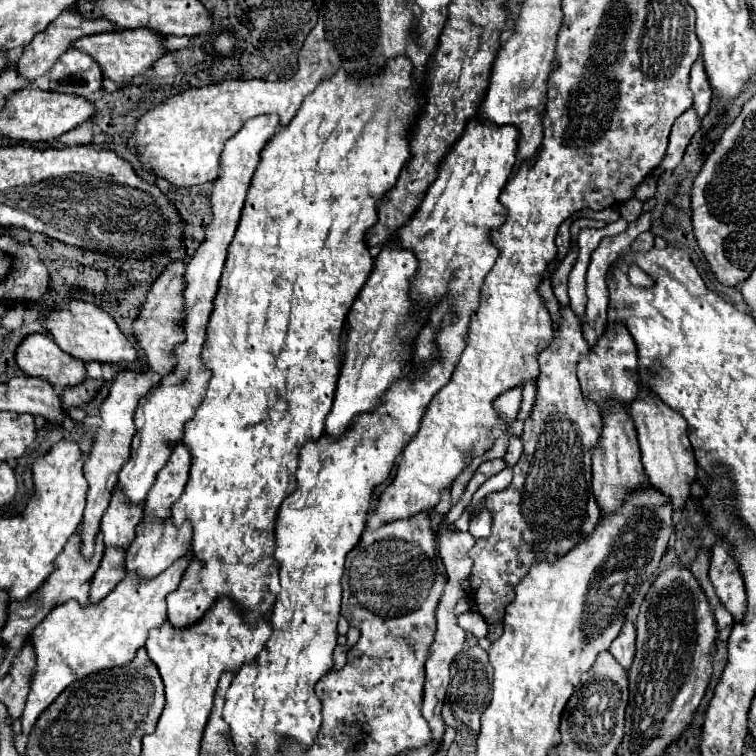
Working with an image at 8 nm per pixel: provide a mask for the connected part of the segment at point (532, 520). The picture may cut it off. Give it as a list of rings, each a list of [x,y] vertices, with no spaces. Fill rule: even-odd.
[[[562,307],[552,345],[544,349],[538,357],[540,375],[536,379],[536,401],[530,415],[524,421],[524,431],[520,437],[524,451],[514,467],[512,485],[486,497],[484,505],[492,513],[492,535],[488,539],[476,541],[476,545],[472,547],[474,567],[470,577],[470,597],[474,599],[476,611],[488,623],[502,621],[500,611],[506,607],[506,603],[512,601],[514,587],[536,561],[556,561],[558,557],[568,553],[568,549],[572,549],[578,541],[582,541],[588,533],[592,533],[592,529],[602,517],[596,497],[592,493],[590,467],[592,451],[598,445],[602,429],[602,417],[598,405],[584,397],[576,377],[576,363],[580,357],[584,357],[584,353],[588,353],[588,349],[590,345],[580,333],[580,317],[576,317],[576,313],[570,307]]]

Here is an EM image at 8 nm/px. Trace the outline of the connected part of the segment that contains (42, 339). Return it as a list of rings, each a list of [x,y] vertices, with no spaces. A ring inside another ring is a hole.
[[[32,333],[16,347],[16,363],[28,377],[40,377],[54,387],[72,387],[86,379],[84,361],[68,357],[48,335]]]

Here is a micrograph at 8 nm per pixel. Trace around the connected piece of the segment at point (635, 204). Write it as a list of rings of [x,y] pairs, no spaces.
[[[635,197],[630,198],[628,201],[620,205],[619,210],[621,216],[628,222],[634,222],[642,213],[643,202]]]

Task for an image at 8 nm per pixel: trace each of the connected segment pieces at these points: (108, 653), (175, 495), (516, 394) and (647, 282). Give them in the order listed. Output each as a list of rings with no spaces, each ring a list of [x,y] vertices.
[[[192,549],[180,561],[172,563],[164,573],[152,579],[140,579],[136,573],[128,573],[114,591],[110,591],[100,603],[82,607],[78,601],[66,601],[48,613],[48,617],[32,631],[32,643],[36,651],[36,673],[32,677],[26,709],[20,717],[22,733],[14,735],[18,753],[24,755],[28,733],[34,727],[38,715],[74,681],[110,667],[126,665],[134,659],[136,651],[144,647],[150,629],[166,623],[166,595],[180,585],[180,579],[188,567]]]
[[[178,443],[168,463],[156,475],[152,491],[146,497],[146,515],[168,519],[170,507],[180,499],[190,471],[190,453],[184,443]]]
[[[512,387],[494,399],[494,409],[496,413],[500,413],[504,421],[514,423],[520,411],[520,403],[522,403],[522,387]]]
[[[632,263],[632,265],[628,267],[628,279],[630,279],[630,283],[636,285],[636,287],[652,287],[652,285],[654,285],[654,279],[652,279],[650,275],[646,275],[636,263]]]

